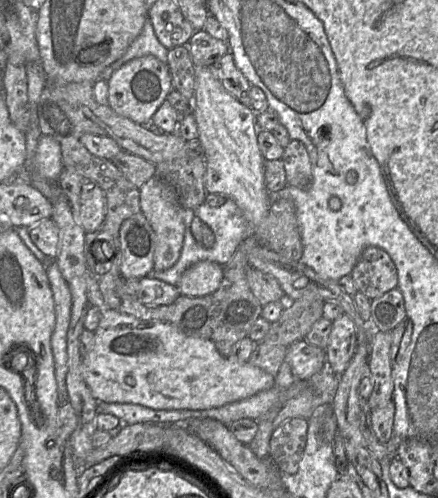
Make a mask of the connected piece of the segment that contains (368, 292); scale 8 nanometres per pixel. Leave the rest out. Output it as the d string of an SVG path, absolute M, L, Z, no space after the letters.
M367 247L360 255L350 276L357 290L370 300L397 288L398 275L388 253L378 247Z

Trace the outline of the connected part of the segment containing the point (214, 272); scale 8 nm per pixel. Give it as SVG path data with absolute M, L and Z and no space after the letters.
M200 261L181 276L177 288L180 295L202 297L214 293L224 276L224 266L212 261Z

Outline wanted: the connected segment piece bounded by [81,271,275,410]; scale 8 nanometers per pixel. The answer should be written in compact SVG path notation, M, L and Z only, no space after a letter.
M90 271L87 297L90 307L100 310L101 319L94 331L93 347L82 358L81 370L84 381L98 402L138 404L154 410L205 410L246 399L275 386L274 376L250 362L222 356L209 339L187 335L169 323L146 322L109 308Z

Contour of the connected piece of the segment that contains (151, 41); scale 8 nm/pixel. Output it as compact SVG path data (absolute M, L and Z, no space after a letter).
M148 17L140 34L130 44L124 55L107 66L101 72L99 79L108 81L113 72L119 69L126 62L143 56L154 56L162 63L168 65L168 51L169 50L157 39L153 25Z

